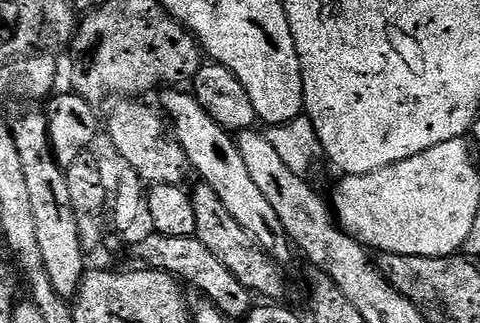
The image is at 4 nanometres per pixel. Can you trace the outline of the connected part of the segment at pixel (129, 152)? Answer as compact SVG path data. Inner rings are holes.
M121 99L109 113L108 144L118 149L133 173L137 172L150 186L184 186L185 176L190 176L189 160L183 147L167 132L166 122L156 108L144 105L141 99Z

